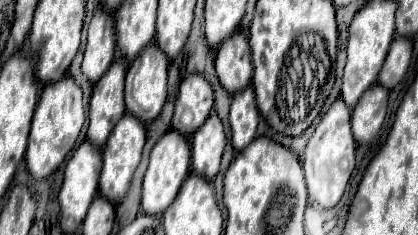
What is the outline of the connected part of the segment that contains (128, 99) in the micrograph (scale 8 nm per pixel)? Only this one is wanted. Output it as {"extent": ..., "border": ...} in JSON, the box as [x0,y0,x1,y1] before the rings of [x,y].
{"extent":[125,42,167,122],"border":[[[151,42],[127,70],[125,106],[141,122],[155,120],[167,100],[167,66],[165,52]]]}

